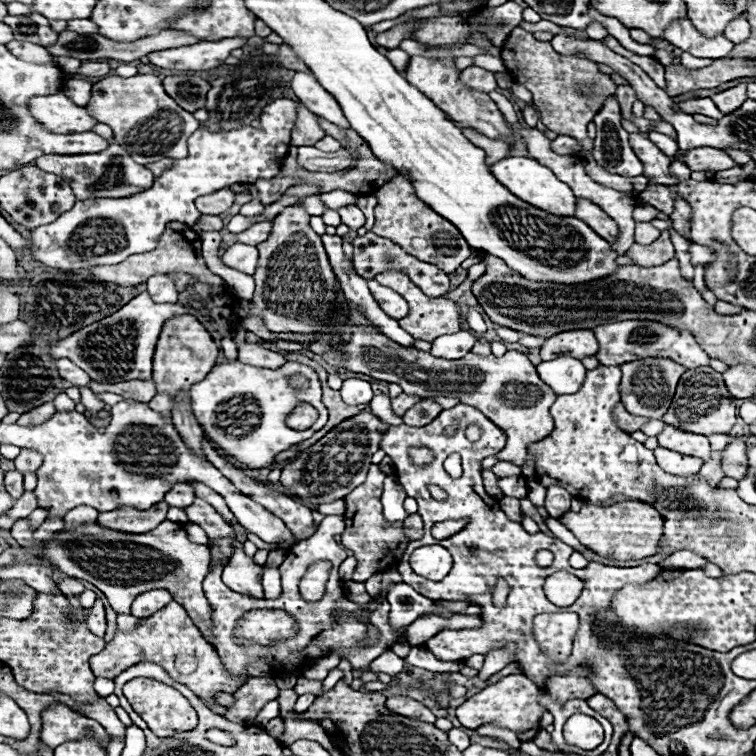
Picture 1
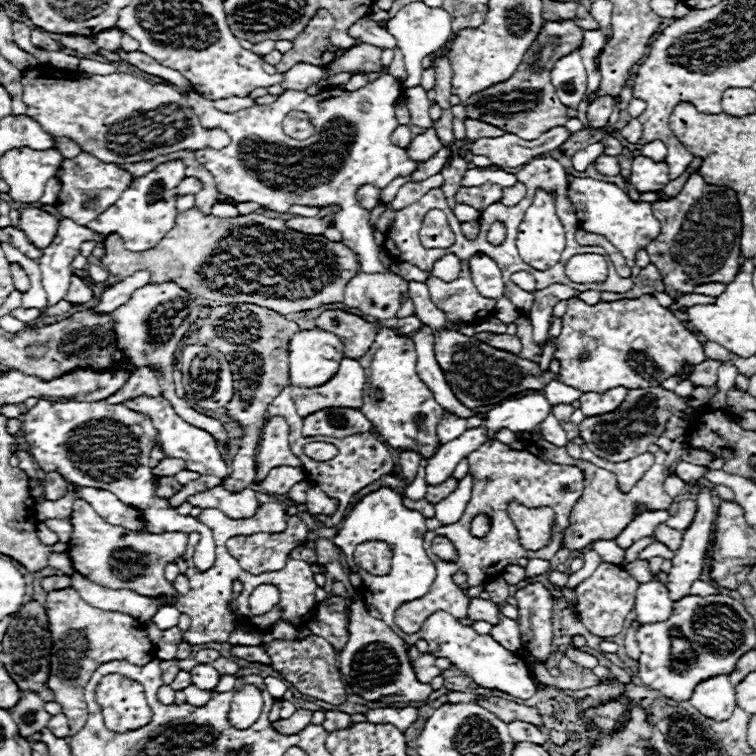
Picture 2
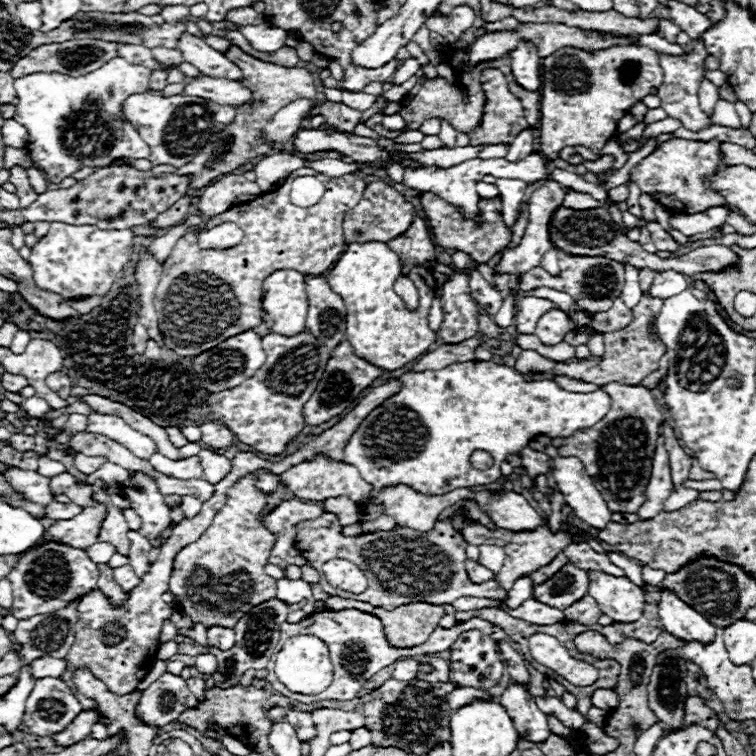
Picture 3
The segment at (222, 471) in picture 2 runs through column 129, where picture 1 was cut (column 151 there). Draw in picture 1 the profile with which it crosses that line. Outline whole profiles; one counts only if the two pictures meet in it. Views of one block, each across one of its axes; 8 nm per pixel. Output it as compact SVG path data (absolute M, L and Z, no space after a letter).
M156 394L156 396L150 400L150 406L152 406L156 412L160 412L160 414L170 416L172 400L170 400L170 396L166 396L166 394Z

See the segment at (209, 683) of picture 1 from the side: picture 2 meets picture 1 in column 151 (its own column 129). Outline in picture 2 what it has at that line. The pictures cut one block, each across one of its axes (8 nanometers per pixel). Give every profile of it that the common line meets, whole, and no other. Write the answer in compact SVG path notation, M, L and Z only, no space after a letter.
M74 588L48 592L46 612L50 622L50 632L54 638L52 666L50 666L52 678L48 684L56 694L56 702L62 704L62 712L68 716L70 734L76 734L82 730L88 718L82 694L92 672L108 660L128 660L132 664L144 666L156 658L156 646L152 646L144 630L144 624L140 624L136 618L122 612L92 608L80 598L78 590Z

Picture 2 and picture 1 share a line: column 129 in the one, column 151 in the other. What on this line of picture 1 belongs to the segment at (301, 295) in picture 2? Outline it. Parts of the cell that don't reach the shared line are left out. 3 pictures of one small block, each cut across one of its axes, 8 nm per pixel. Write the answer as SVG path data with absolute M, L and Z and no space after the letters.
M168 224L162 238L158 240L156 248L152 252L146 252L146 254L136 254L136 256L130 256L128 260L116 264L116 266L96 266L92 268L94 276L102 282L110 282L110 284L118 284L118 286L138 286L142 282L146 282L150 276L154 274L172 274L172 272L184 272L184 274L190 274L194 276L196 280L200 282L206 282L206 284L212 284L216 290L222 290L222 288L228 288L224 284L224 280L216 274L212 274L202 258L202 242L200 242L200 236L186 224Z

